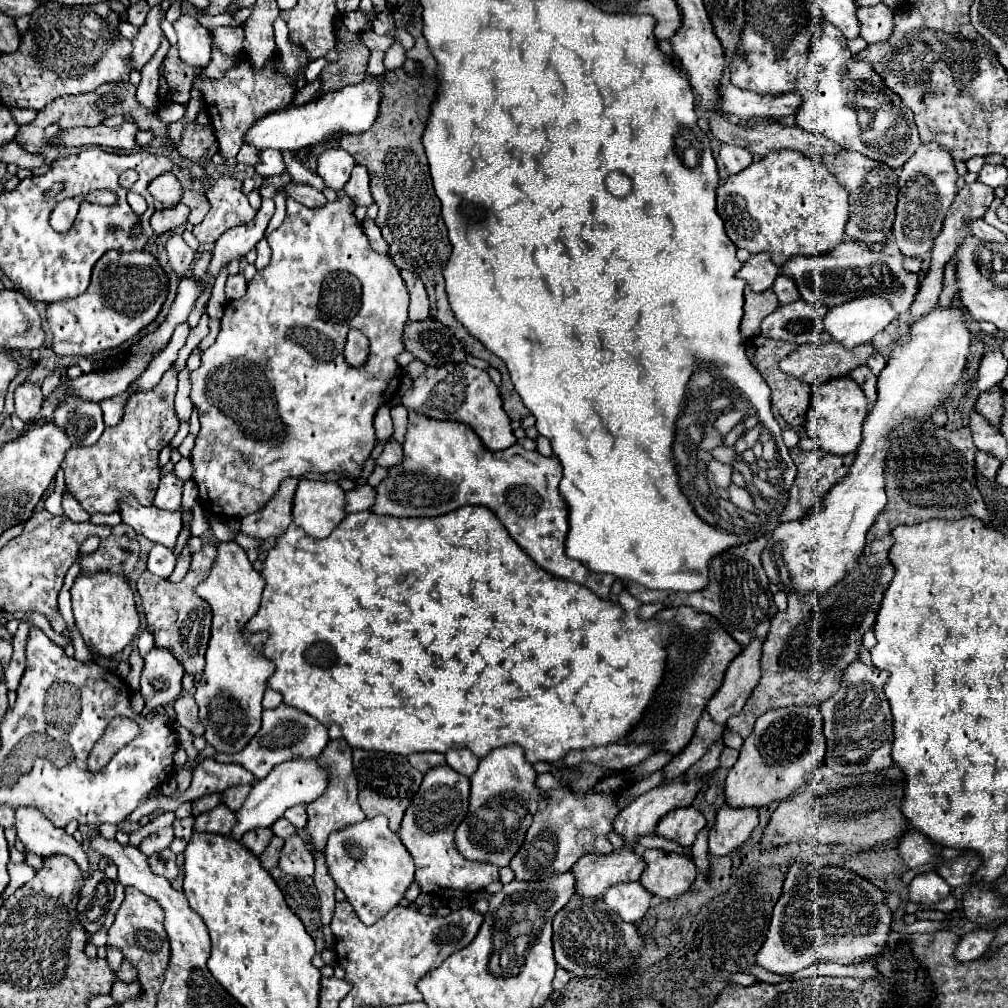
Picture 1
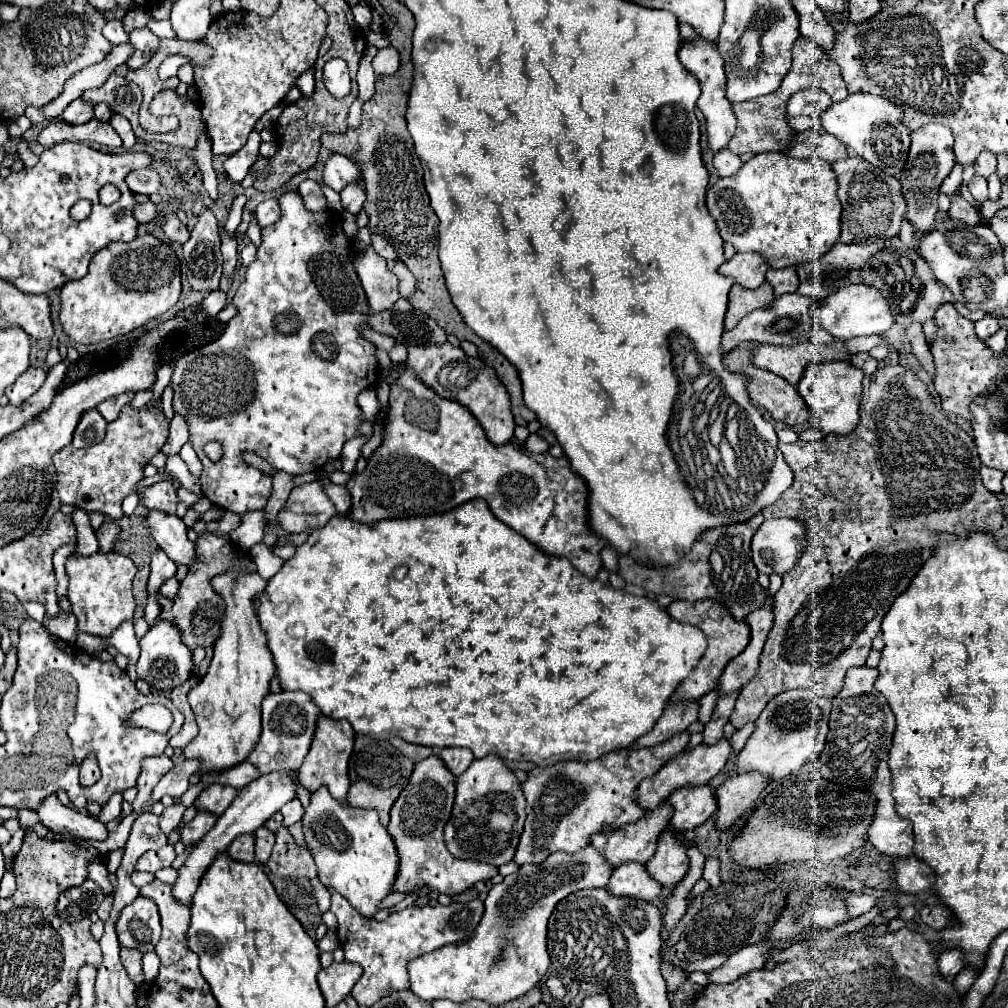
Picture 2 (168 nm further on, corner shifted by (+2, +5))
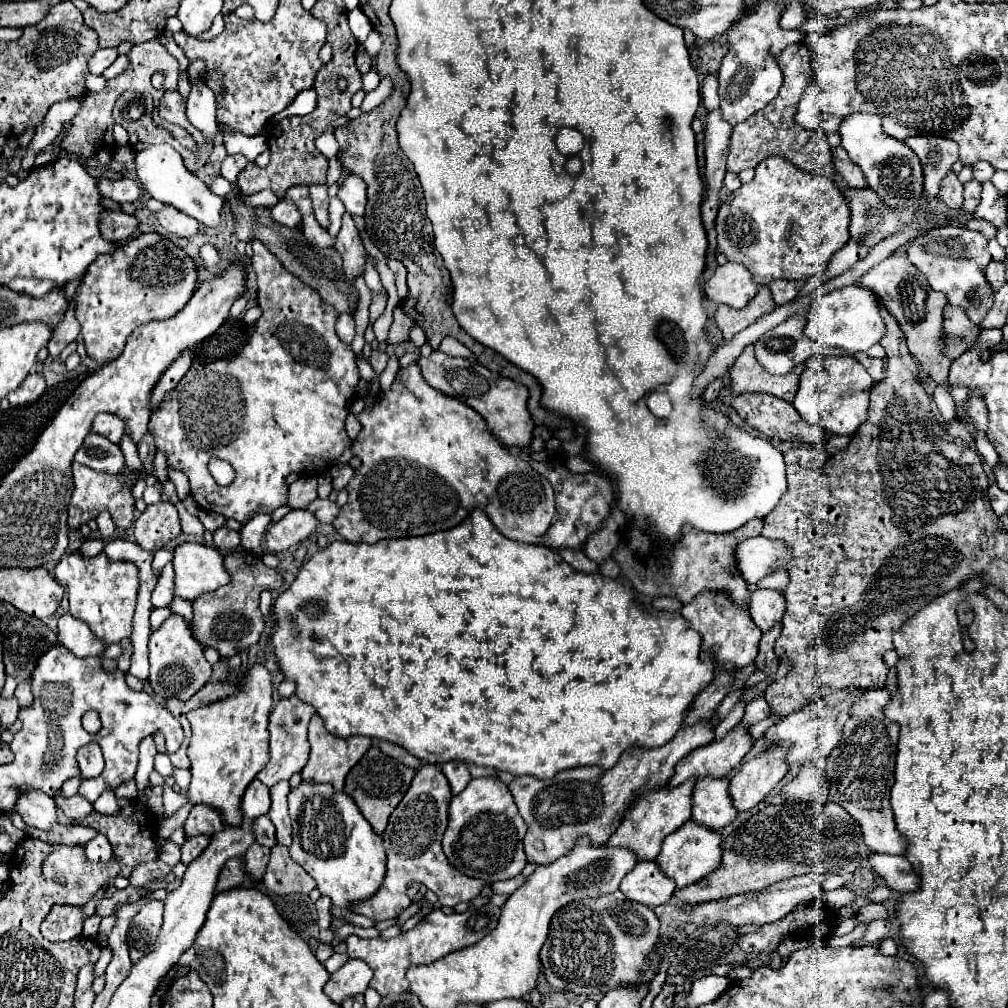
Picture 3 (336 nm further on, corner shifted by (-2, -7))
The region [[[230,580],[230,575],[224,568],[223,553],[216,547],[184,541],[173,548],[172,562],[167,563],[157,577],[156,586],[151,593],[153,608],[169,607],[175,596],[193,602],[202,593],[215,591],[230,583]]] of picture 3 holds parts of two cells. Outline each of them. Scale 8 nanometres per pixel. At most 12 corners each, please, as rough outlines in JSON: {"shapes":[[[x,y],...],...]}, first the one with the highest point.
{"shapes":[[[173,548],[174,595],[195,601],[230,583],[223,553]],[[172,562],[157,577],[153,608],[169,607],[175,599]]]}

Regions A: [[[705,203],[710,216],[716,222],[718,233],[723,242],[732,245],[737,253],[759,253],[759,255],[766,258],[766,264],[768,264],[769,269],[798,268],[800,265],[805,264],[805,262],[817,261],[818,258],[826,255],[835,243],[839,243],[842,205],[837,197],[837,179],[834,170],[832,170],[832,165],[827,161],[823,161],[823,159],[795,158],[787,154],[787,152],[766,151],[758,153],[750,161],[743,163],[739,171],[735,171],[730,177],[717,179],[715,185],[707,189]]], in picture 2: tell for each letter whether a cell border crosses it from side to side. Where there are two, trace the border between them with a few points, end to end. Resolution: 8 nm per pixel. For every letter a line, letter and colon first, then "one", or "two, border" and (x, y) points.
A: one

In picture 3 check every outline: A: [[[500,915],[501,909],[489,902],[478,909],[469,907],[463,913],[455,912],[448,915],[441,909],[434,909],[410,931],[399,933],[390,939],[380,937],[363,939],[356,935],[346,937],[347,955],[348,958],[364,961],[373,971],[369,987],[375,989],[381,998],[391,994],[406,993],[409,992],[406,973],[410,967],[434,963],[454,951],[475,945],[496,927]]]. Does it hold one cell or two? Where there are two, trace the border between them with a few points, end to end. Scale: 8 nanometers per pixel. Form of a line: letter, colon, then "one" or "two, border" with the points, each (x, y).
A: one

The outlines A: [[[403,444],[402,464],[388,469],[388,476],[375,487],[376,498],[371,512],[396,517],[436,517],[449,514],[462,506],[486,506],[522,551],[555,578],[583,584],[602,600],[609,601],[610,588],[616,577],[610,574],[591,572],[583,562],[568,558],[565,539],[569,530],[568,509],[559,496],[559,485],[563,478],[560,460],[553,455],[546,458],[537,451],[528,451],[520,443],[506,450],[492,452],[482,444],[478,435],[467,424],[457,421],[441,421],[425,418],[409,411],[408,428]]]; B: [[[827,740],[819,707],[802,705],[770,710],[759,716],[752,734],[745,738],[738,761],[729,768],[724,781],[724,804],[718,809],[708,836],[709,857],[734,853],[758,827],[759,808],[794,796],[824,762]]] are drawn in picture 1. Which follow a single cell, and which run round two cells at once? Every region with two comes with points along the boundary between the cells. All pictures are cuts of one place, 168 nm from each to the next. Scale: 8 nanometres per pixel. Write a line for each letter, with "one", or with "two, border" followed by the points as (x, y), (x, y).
A: one
B: two, border (725, 803), (732, 807), (754, 807), (757, 810)

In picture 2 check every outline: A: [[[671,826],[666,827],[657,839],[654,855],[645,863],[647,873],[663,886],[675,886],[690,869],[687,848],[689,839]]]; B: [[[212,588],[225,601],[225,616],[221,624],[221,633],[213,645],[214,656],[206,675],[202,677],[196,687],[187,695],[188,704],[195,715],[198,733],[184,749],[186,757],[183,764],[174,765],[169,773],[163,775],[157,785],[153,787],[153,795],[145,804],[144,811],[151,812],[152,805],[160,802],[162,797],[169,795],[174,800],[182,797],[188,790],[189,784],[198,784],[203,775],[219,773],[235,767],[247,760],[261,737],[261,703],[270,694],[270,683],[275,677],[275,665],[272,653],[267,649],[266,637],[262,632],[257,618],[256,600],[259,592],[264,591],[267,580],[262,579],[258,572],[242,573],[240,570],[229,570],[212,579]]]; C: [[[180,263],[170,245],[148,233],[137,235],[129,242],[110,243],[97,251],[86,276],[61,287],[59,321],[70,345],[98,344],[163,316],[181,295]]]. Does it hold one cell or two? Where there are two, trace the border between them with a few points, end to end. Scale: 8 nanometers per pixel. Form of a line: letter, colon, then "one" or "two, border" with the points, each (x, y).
A: one
B: two, border (186, 760), (192, 758), (199, 763), (198, 768), (188, 778), (189, 783)
C: one

